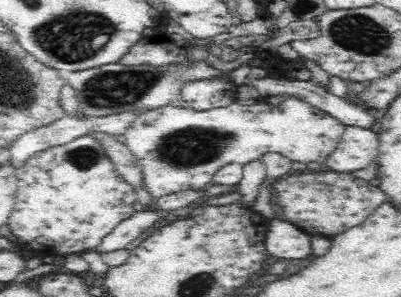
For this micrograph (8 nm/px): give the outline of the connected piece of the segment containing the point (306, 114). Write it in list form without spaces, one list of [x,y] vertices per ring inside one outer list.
[[[290,94],[265,96],[255,105],[226,105],[214,109],[183,109],[168,105],[156,110],[141,112],[127,123],[124,131],[117,135],[132,155],[140,162],[145,189],[155,198],[178,191],[201,191],[210,184],[212,173],[225,163],[243,164],[258,160],[264,152],[271,151],[284,155],[291,161],[324,163],[345,125],[326,111],[302,101]]]

